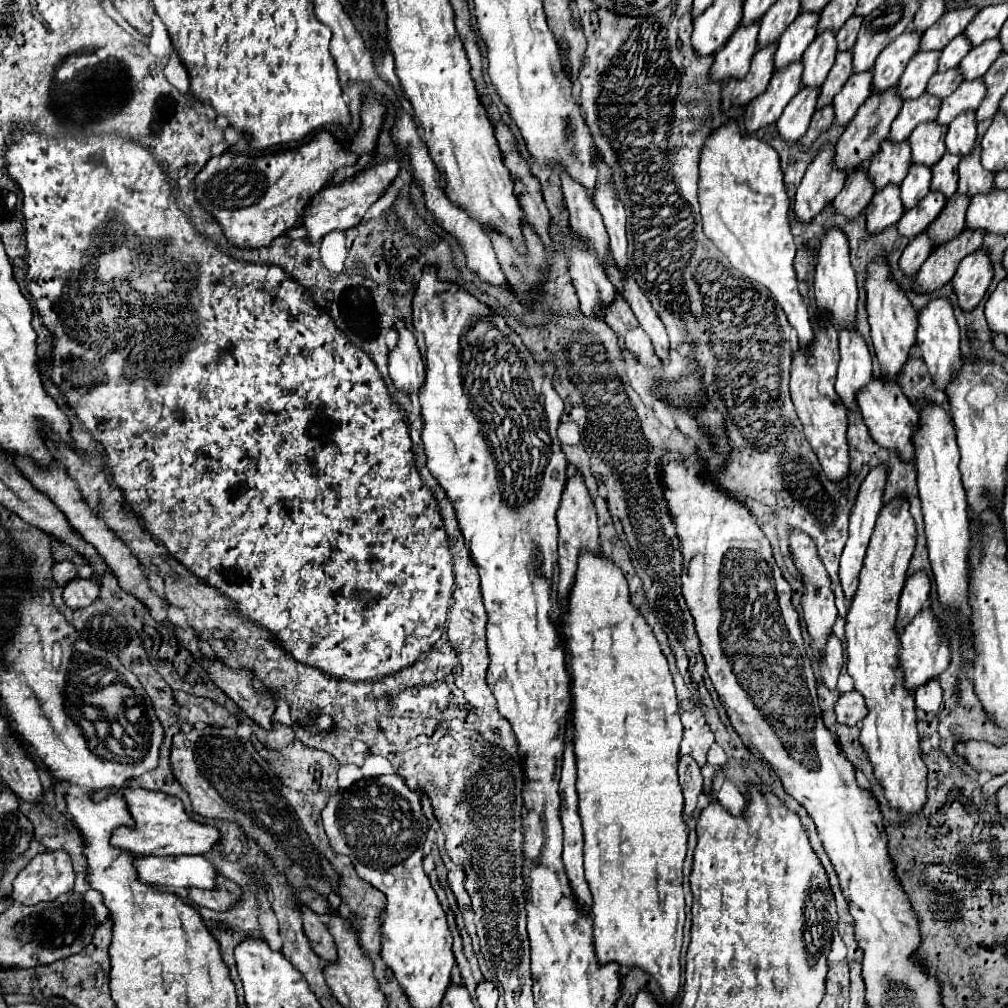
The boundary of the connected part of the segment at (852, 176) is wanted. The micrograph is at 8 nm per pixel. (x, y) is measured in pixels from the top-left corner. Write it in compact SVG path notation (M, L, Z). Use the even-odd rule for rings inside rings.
M855 167L855 169L849 171L845 187L835 197L833 205L839 213L853 219L867 207L873 193L875 193L875 185L871 185L871 181L867 181L867 169L865 167Z

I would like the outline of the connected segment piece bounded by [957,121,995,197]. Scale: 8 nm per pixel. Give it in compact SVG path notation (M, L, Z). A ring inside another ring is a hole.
M981 121L977 127L977 141L975 141L975 153L971 153L971 157L963 157L959 163L959 193L965 193L969 197L977 195L977 193L989 193L993 187L993 179L995 173L987 173L987 169L983 169L981 165L981 157L979 157L979 139L985 135L987 127L991 125L991 121Z

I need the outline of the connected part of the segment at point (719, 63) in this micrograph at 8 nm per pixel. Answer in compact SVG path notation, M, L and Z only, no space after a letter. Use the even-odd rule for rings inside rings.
M755 21L755 25L739 25L723 49L717 51L711 77L717 81L727 81L731 77L741 79L749 71L749 61L757 51L757 33L759 21Z

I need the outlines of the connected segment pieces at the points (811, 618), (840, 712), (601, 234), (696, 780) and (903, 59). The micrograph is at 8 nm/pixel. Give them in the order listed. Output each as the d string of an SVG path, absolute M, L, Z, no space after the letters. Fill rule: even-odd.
M795 531L791 535L791 553L793 553L795 565L799 567L799 571L803 575L805 595L801 599L801 605L803 605L803 613L805 613L807 631L811 635L811 649L813 649L815 659L819 661L823 657L823 649L827 645L827 637L831 637L833 625L835 625L835 619L837 619L837 607L835 607L835 599L833 599L833 591L831 591L831 579L827 577L827 571L823 569L823 563L819 561L815 543L805 533Z
M857 691L843 693L835 703L835 715L837 715L837 723L857 725L867 715L863 695L857 693Z
M561 167L561 191L565 197L565 205L569 209L569 221L577 235L581 235L599 255L599 261L605 265L605 251L609 247L609 235L605 231L601 213L593 205L591 197L577 181L567 177L567 169Z
M687 755L679 757L679 783L685 795L685 815L691 815L697 805L697 797L703 791L701 769L693 757L687 757Z
M909 29L879 53L871 69L873 71L873 91L889 89L899 81L911 57L919 51L921 37L923 33L915 33L915 29Z

